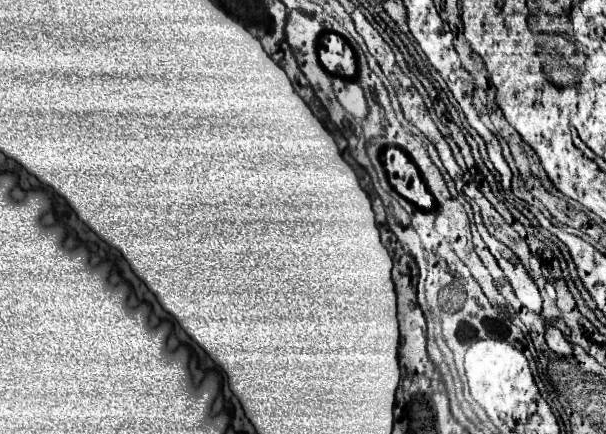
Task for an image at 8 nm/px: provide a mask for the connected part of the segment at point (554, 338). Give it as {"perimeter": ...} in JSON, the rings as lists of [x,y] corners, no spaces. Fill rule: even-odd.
{"perimeter":[[[548,325],[548,335],[544,335],[544,339],[546,339],[546,345],[548,345],[556,355],[560,355],[560,357],[572,357],[572,355],[574,355],[570,341],[562,335],[560,329]]]}

